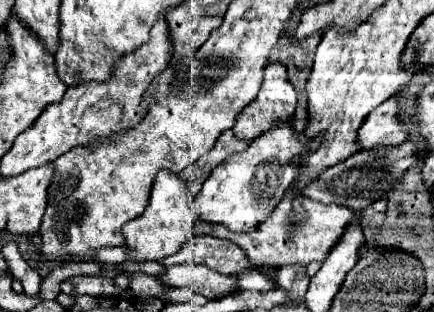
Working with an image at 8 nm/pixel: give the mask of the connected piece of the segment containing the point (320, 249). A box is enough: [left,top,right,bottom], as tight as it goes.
[212,189,360,265]

